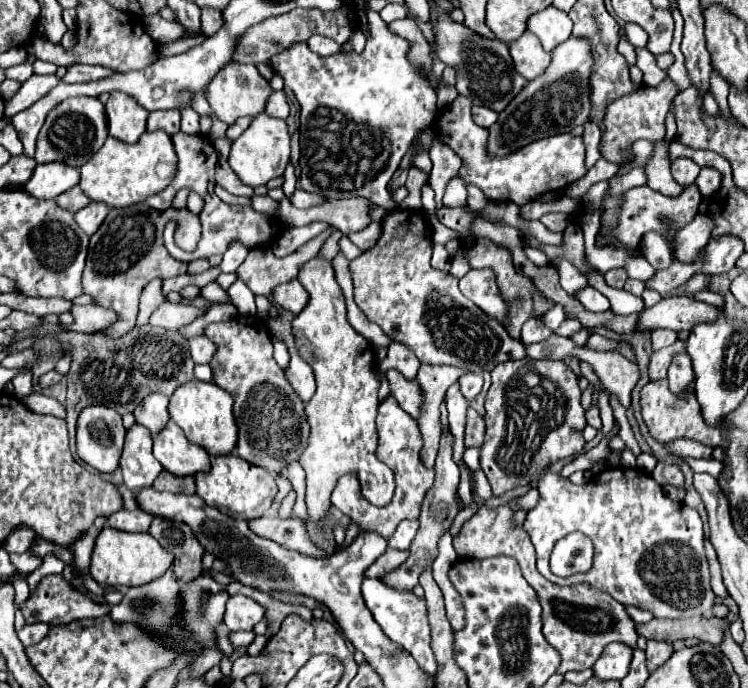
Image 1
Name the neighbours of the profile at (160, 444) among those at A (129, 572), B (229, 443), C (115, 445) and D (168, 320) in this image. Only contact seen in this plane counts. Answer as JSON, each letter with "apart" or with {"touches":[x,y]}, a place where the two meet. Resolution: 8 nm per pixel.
{"A":"apart","B":{"touches":[188,438]},"C":"apart","D":"apart"}

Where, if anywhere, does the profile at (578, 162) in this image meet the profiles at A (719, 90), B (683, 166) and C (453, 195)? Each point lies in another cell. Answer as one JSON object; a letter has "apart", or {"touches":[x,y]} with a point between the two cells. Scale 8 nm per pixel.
{"A":"apart","B":"apart","C":{"touches":[461,178]}}

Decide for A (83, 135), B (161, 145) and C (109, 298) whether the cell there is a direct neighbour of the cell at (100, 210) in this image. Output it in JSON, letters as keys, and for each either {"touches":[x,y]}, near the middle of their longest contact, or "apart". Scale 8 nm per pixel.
{"A":"apart","B":{"touches":[102,202]},"C":{"touches":[101,223]}}

